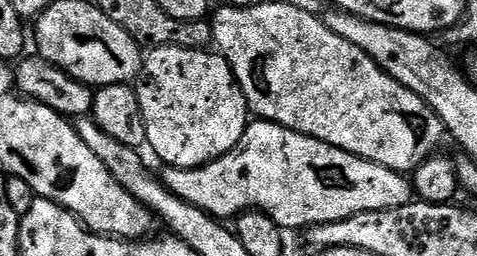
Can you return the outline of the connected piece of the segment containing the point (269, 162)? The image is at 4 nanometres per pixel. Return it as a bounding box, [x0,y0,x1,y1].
[162,120,415,232]

